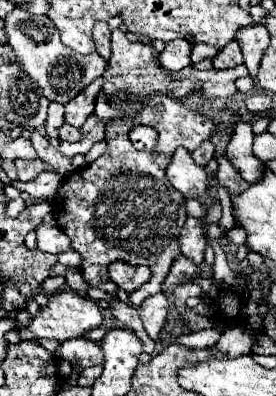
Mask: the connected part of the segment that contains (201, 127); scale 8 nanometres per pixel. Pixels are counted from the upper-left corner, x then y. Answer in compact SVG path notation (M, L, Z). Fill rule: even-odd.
M150 97L146 109L136 117L106 123L106 153L92 165L64 177L52 203L56 223L70 237L72 249L84 259L80 271L90 287L112 293L114 285L108 277L108 263L120 259L132 265L152 265L150 281L132 293L128 301L130 307L138 307L146 297L162 291L168 269L174 257L180 255L178 233L186 221L184 197L168 183L166 167L176 147L196 149L202 141L210 139L212 131L214 123L210 119L186 109L172 97ZM156 103L164 107L160 113L152 107ZM138 125L148 125L158 131L160 139L154 149L140 151L132 145L128 133Z

